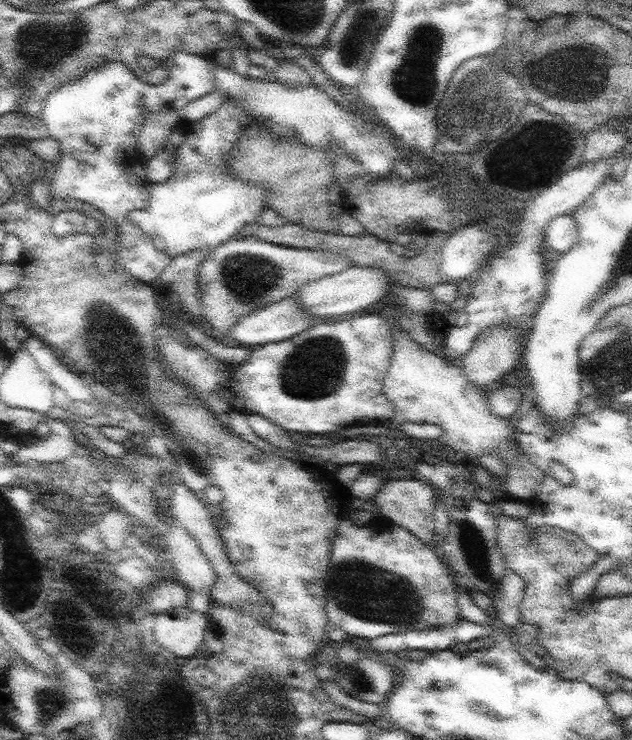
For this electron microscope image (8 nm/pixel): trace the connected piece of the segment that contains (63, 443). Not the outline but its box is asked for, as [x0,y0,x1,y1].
[15,419,78,464]

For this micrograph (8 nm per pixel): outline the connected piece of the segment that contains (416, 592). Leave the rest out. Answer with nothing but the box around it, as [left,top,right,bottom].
[325,516,462,638]

